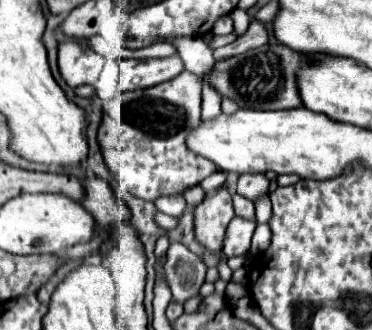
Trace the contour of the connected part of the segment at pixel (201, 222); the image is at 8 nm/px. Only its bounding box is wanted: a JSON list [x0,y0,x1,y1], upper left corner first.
[194,188,234,254]

